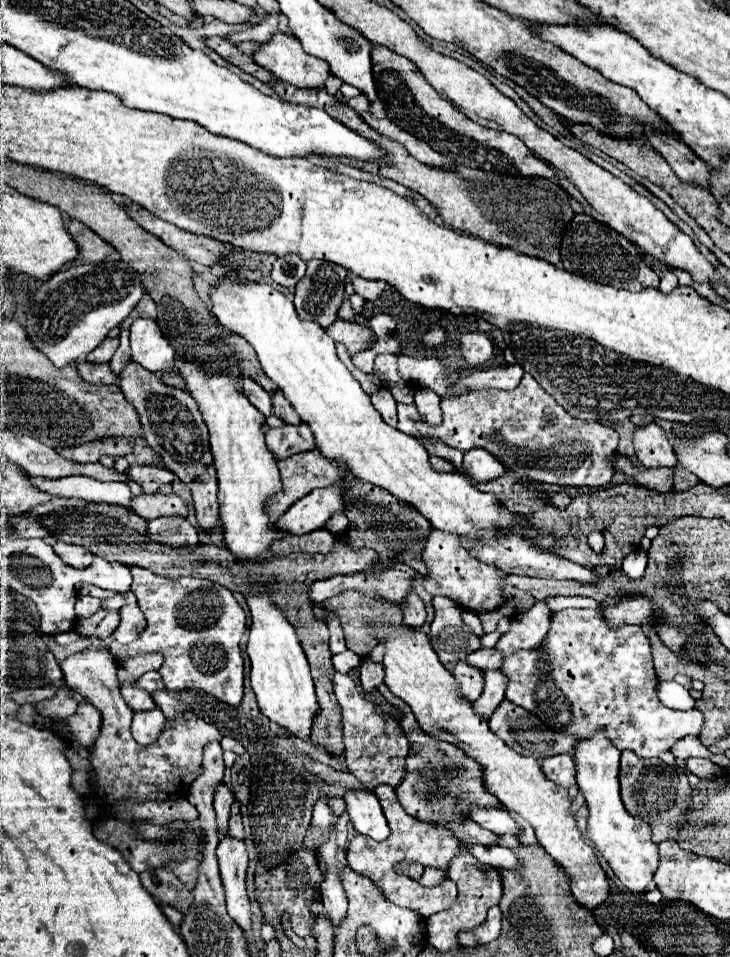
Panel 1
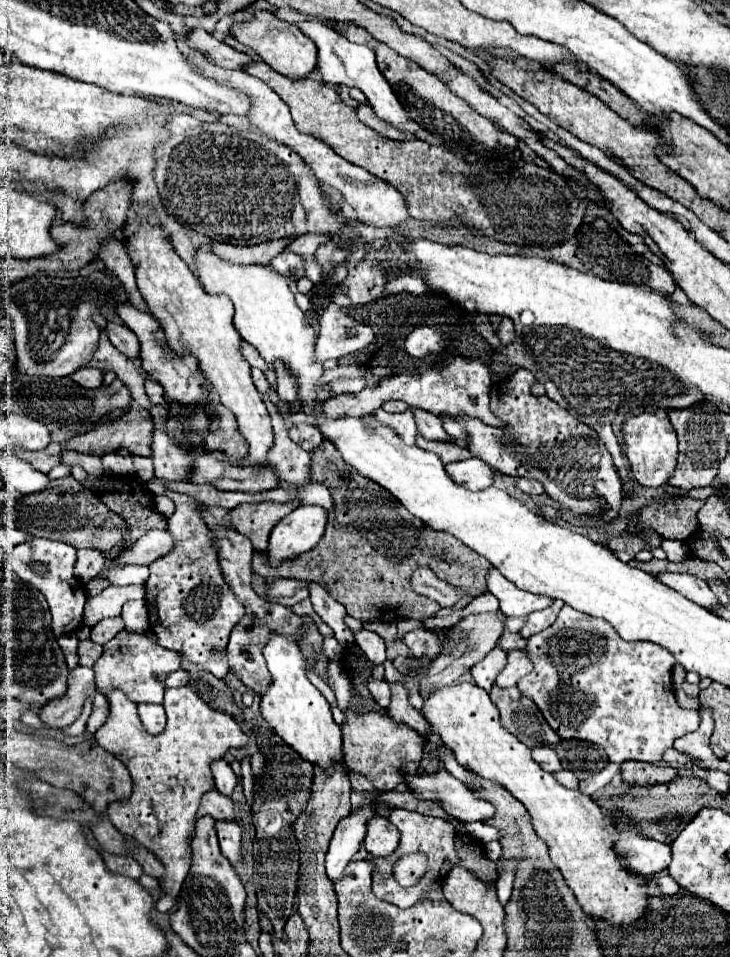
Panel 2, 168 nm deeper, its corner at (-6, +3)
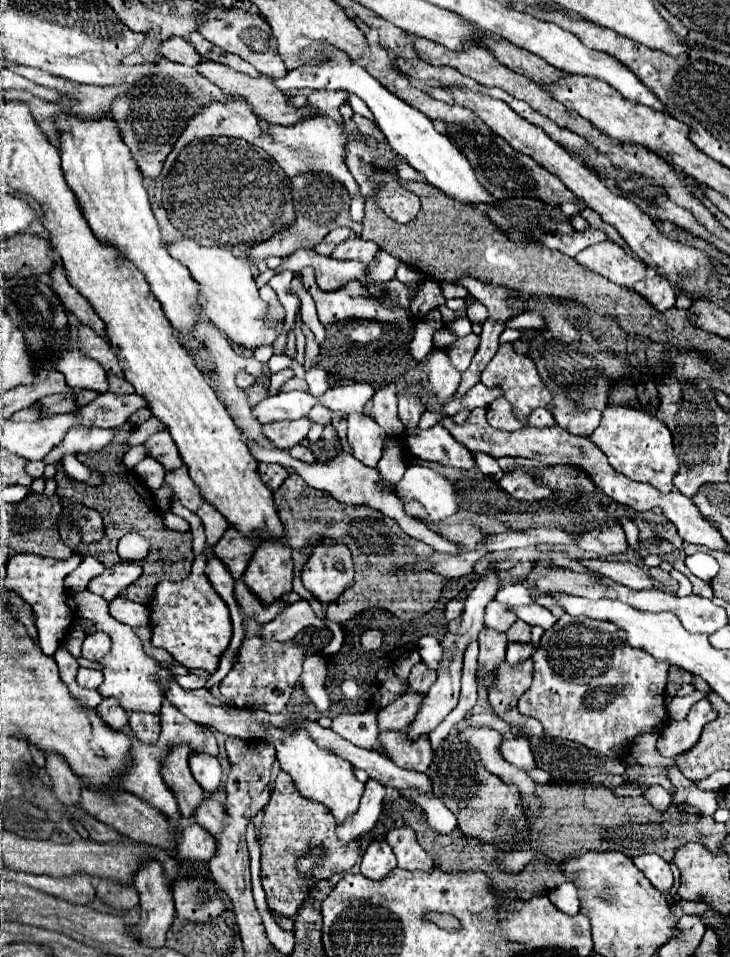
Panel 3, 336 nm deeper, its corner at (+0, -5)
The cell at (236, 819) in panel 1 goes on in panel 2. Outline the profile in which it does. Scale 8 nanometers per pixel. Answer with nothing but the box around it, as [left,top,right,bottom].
[196,788,234,820]

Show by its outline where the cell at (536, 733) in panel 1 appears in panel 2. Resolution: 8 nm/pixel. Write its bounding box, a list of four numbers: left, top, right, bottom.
[490,684,560,746]

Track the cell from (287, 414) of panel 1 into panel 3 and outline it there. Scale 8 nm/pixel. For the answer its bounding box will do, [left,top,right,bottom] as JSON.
[300,268,412,332]

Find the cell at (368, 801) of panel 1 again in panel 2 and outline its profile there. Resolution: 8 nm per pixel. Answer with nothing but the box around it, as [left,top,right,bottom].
[364,816,398,858]

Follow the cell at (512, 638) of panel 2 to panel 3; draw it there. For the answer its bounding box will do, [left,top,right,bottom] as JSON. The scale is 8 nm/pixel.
[506,620,530,644]

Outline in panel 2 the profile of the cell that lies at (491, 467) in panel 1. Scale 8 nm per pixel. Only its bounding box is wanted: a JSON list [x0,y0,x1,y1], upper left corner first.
[444,458,494,492]

